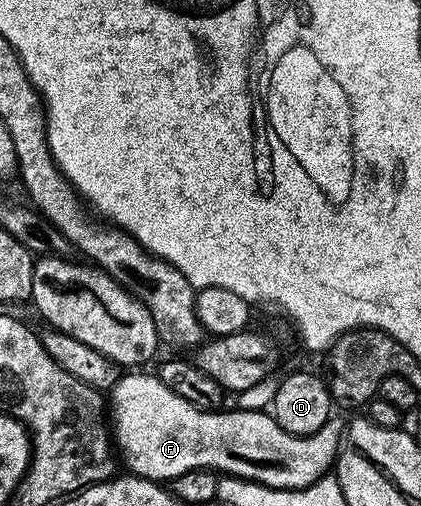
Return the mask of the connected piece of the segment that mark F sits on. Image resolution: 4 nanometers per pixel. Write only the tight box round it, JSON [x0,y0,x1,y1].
[110,371,346,490]

